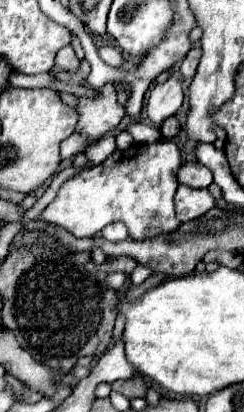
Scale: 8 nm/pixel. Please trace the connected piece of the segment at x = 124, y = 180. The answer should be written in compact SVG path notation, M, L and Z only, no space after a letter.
M170 140L132 146L130 150L120 152L118 158L110 156L102 164L66 180L54 202L42 210L40 218L66 228L76 238L94 237L110 222L124 222L132 240L146 240L162 232L174 232L180 226L172 202L178 188L174 178L178 166L180 150Z

